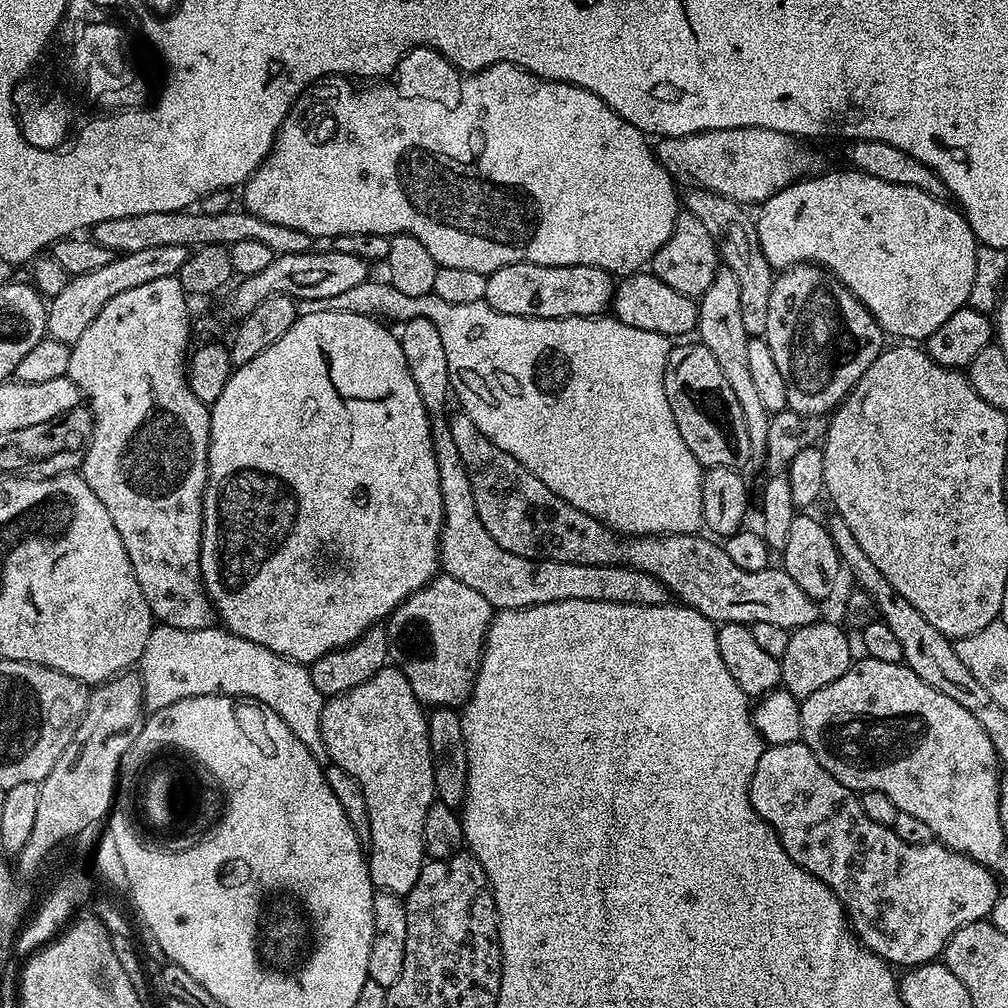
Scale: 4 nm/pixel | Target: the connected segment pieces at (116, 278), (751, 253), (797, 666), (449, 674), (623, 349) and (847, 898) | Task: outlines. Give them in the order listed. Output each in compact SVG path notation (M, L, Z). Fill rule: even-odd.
M153 246L147 250L134 250L117 255L98 270L71 277L59 294L47 301L47 335L69 346L76 344L78 338L82 338L86 326L90 326L90 322L94 322L94 318L102 314L102 306L106 306L110 298L118 298L118 294L123 294L125 290L134 290L134 286L155 282L157 278L179 277L182 262L186 262L188 254L189 249L182 246Z
M699 186L691 190L693 192L688 196L688 204L686 200L687 211L693 212L706 225L706 230L710 230L720 249L723 265L734 270L734 275L738 278L738 287L742 293L742 322L746 326L746 334L750 338L763 337L766 317L770 310L774 269L770 262L766 262L766 254L762 254L753 213L747 207L736 204L725 196L719 196L716 192L707 192Z
M821 618L814 624L791 629L792 637L786 645L786 654L780 659L780 683L783 691L789 692L797 700L805 700L810 694L822 690L822 686L830 686L854 663L852 644L848 636L836 624L827 618Z
M437 574L425 588L419 588L402 601L386 621L389 641L394 645L390 652L390 660L400 673L410 682L410 690L429 709L459 709L467 704L472 696L472 683L480 669L480 656L484 652L484 637L488 634L488 626L492 622L494 609L478 590L466 586L466 582L458 582L458 578Z
M435 299L432 306L426 310L430 322L438 326L438 335L442 338L442 346L446 346L446 362L450 366L451 391L460 399L459 407L471 418L474 426L498 446L498 450L506 450L534 478L546 482L558 498L570 502L578 510L598 518L607 528L625 536L687 536L701 531L704 515L702 514L702 478L705 469L690 454L690 446L682 442L682 434L678 434L678 422L674 422L674 414L670 410L670 402L666 402L664 375L668 355L672 353L673 341L669 337L638 330L634 326L626 326L626 322L607 315L571 316L561 320L544 320L540 316L511 316L502 314L485 304L483 300L470 302L467 306L452 306L450 302Z
M803 742L773 744L765 747L762 758L758 758L754 778L748 787L748 797L758 815L778 834L786 854L790 854L790 858L794 858L794 862L798 862L798 866L802 866L807 872L818 877L839 898L840 905L844 907L850 921L850 927L855 932L857 940L865 948L869 948L875 956L880 956L883 960L888 961L889 965L908 964L904 966L915 966L933 963L943 953L948 940L959 928L965 928L974 922L991 917L994 902L1002 894L996 873L991 872L989 868L983 868L978 862L974 862L970 857L965 856L963 852L955 852L952 848L948 848L945 844L939 842L907 844L902 842L902 838L898 838L898 834L891 827L878 826L878 822L870 822L870 818L866 818L866 810L862 810L859 795L846 786L842 786L842 782L838 782L838 778L831 776L820 765L818 758L808 748L807 744Z

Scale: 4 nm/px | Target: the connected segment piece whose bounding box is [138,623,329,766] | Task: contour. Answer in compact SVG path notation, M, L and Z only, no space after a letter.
M157 623L153 627L150 638L146 638L146 650L142 650L142 658L138 665L138 675L144 683L144 707L148 710L165 708L174 702L182 702L182 698L198 698L199 696L235 696L245 700L254 700L264 704L290 730L294 730L294 738L314 754L321 766L329 763L328 751L322 742L322 710L326 697L311 682L309 669L297 660L287 660L282 654L274 654L266 650L266 646L258 646L258 642L250 642L238 634L228 631L223 626L213 626L202 630L182 630L174 626Z

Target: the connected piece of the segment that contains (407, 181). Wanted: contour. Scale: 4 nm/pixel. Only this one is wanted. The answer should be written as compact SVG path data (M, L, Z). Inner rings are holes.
M495 64L489 68L483 68L481 72L472 74L472 84L469 85L469 90L466 92L466 110L452 112L452 115L437 112L431 104L424 104L420 100L402 98L395 87L388 82L373 83L376 84L373 88L355 88L352 84L355 83L347 76L324 76L321 80L317 80L316 83L311 84L292 103L292 108L288 112L287 118L284 119L284 123L280 126L280 132L276 136L276 142L272 152L257 166L256 173L243 185L243 207L247 212L254 214L258 218L262 218L266 222L278 222L278 226L290 226L294 230L302 230L306 235L313 238L319 238L319 236L331 238L341 236L342 234L382 234L389 238L403 235L413 236L414 238L418 238L418 242L422 242L422 246L426 246L426 250L430 250L434 262L439 267L459 266L461 270L478 270L478 274L482 274L483 276L487 276L488 273L498 270L502 266L510 266L511 264L541 264L542 266L574 266L575 264L581 264L582 266L605 268L606 271L612 273L613 277L623 278L629 274L635 274L641 271L651 261L654 253L670 238L670 234L676 225L676 218L682 211L681 201L680 204L676 201L676 188L672 185L675 184L674 177L656 159L656 154L649 137L645 133L640 132L630 122L626 122L626 118L622 118L614 110L610 110L610 106L606 106L606 102L602 102L602 98L590 94L590 90L580 88L576 84L567 84L566 82L558 82L557 80L544 80L540 76L535 76L532 72L527 72L525 68L519 68L517 64Z

